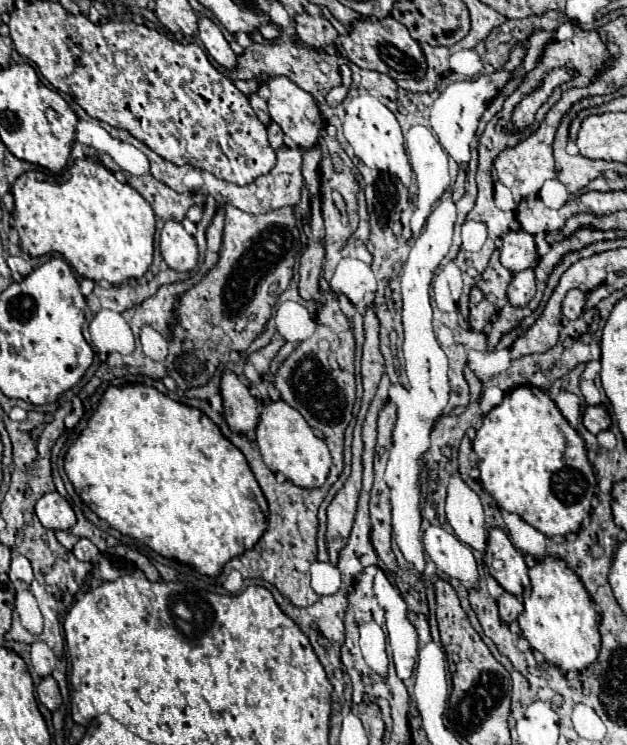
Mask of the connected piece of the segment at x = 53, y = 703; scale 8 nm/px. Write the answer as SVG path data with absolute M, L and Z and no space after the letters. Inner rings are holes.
M46 676L40 686L38 686L38 698L40 702L50 710L54 712L60 704L62 704L62 696L60 696L60 690L58 690L58 684L52 676Z

